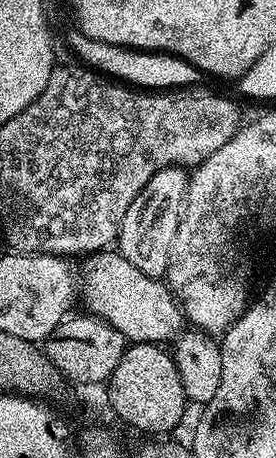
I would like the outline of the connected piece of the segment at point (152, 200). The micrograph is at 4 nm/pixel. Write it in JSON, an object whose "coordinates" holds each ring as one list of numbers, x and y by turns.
{"coordinates":[[170,166,153,176,145,188,133,200,129,212,119,229,117,239,118,253,122,254,129,264,141,268,145,276,162,279,169,268,169,256,173,240,177,236,179,221,183,215,183,205,187,202,187,184,189,174,182,166]]}

